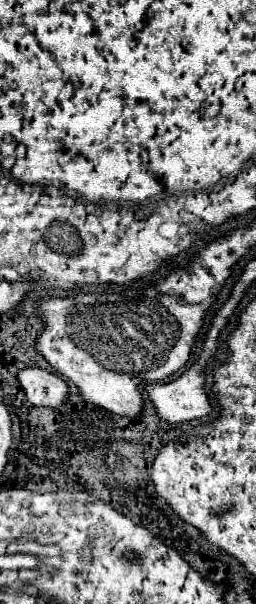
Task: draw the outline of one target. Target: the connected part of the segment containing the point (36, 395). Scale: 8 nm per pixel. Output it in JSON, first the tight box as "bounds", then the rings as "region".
{"bounds":[17,367,67,407],"region":[[[27,367],[17,373],[17,383],[33,405],[61,407],[67,399],[67,383],[47,369]]]}

